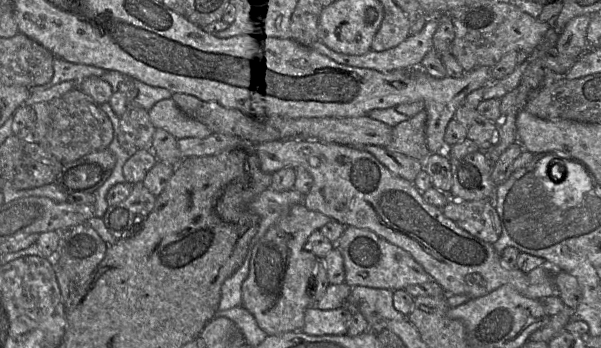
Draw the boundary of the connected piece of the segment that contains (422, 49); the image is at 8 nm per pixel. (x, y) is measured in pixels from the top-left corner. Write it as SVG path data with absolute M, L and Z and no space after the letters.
M430 16L420 32L410 34L396 47L380 52L370 50L363 55L337 53L319 40L311 47L337 63L384 74L398 69L417 69L426 54L433 49L433 35L437 27L436 17Z

